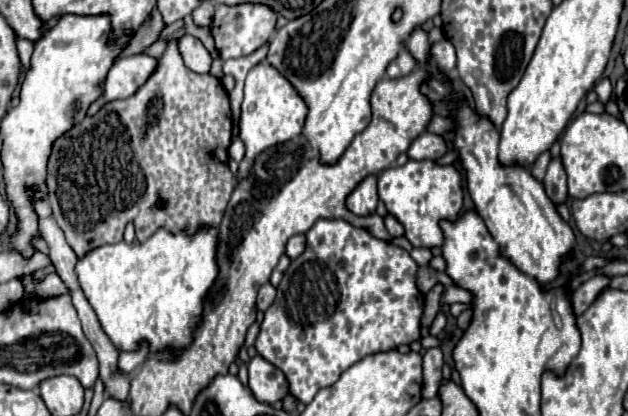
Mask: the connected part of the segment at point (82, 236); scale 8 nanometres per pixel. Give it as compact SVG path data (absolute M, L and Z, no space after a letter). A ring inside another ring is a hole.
M170 40L168 46L166 46L166 50L164 50L164 54L158 58L156 72L136 90L136 94L132 94L126 100L114 100L114 102L104 104L94 116L88 116L82 122L74 124L66 134L62 134L54 142L52 152L50 152L50 158L48 158L46 188L48 188L48 202L52 206L54 218L56 218L58 226L64 230L68 244L74 248L74 252L78 256L84 256L88 250L92 250L96 246L122 242L122 232L124 232L124 226L128 222L134 222L138 226L136 228L136 234L138 234L138 240L140 242L146 242L146 238L150 238L158 228L166 228L170 232L174 232L174 234L178 234L178 232L190 232L190 234L194 234L200 228L216 228L220 224L220 220L222 220L224 208L226 208L226 204L230 200L230 194L234 190L232 174L228 170L228 154L226 154L228 144L230 144L230 138L232 138L232 112L230 112L228 92L224 90L224 86L220 84L220 80L216 76L190 72L184 66L184 62L182 62L182 54L178 50L178 40ZM160 196L166 200L166 206L162 210L156 210L154 208L154 202Z

